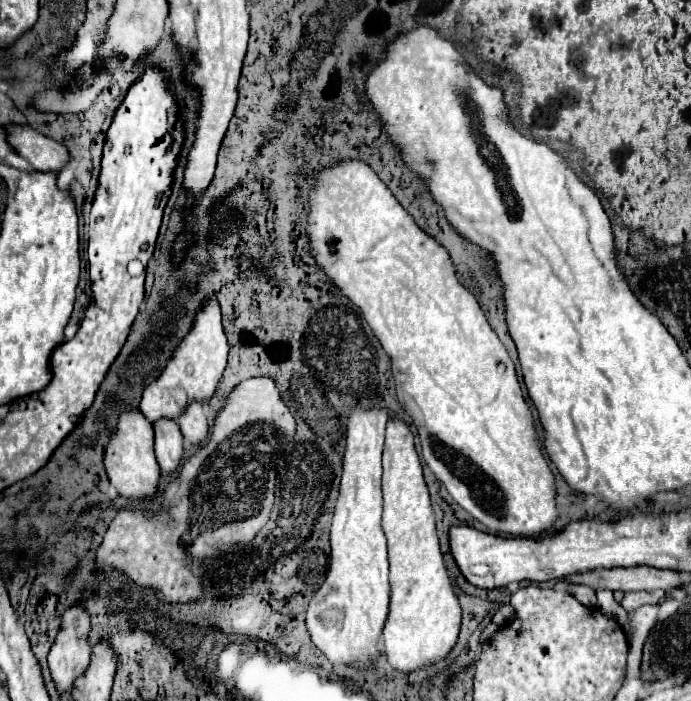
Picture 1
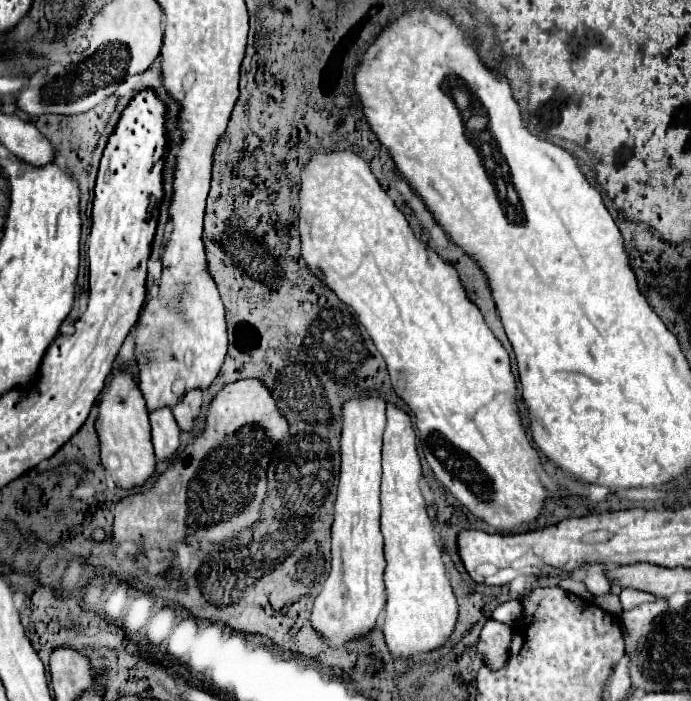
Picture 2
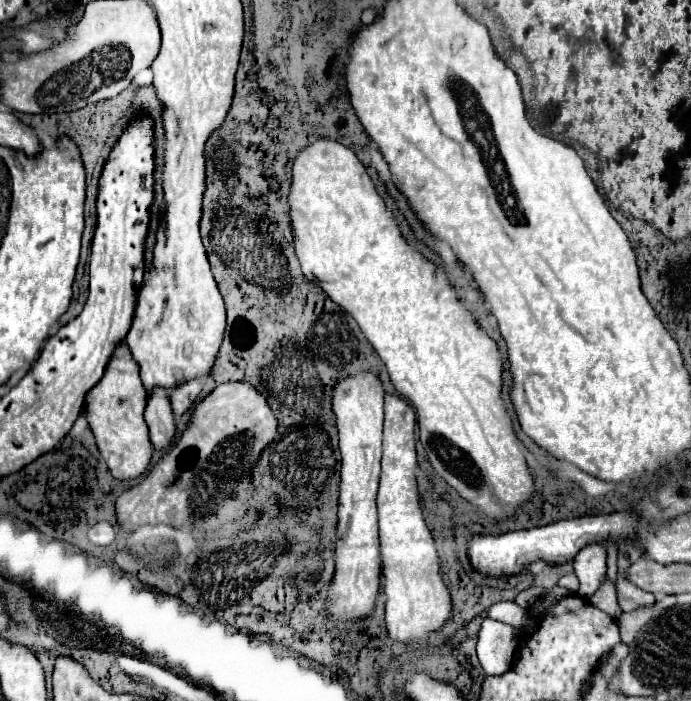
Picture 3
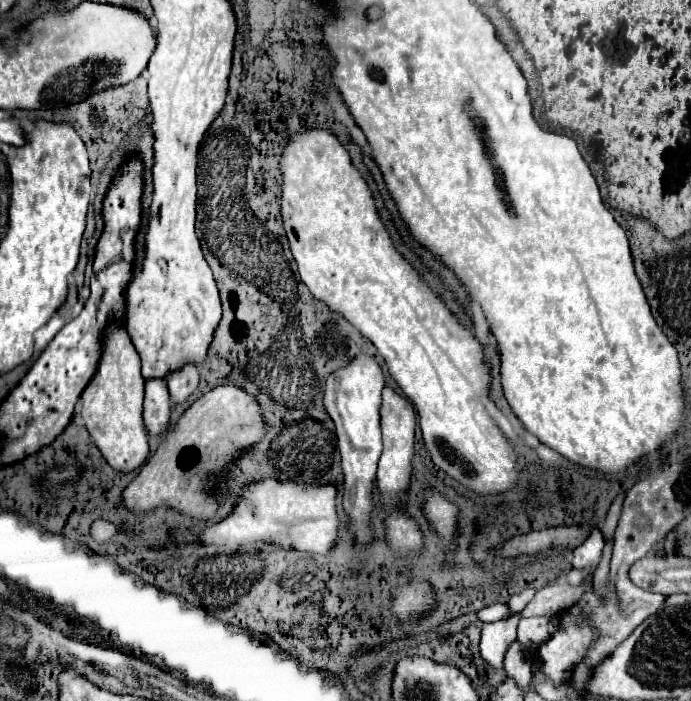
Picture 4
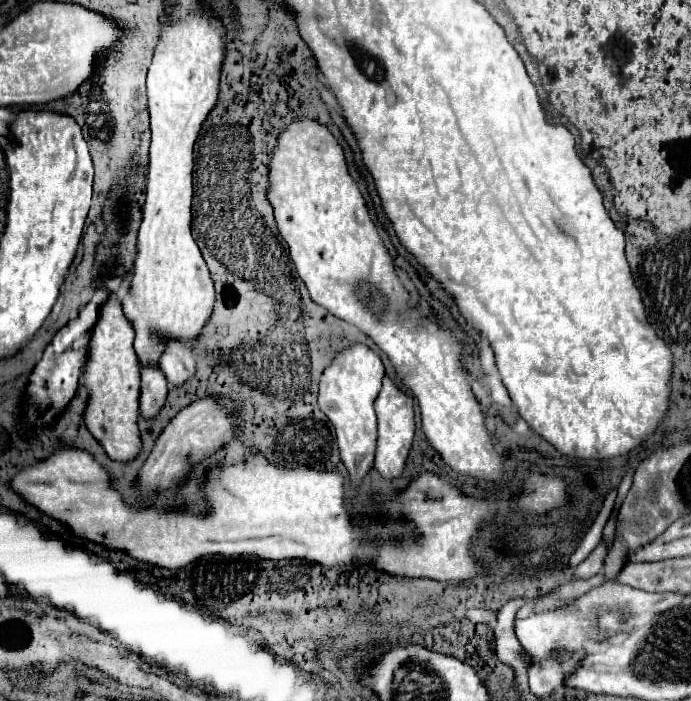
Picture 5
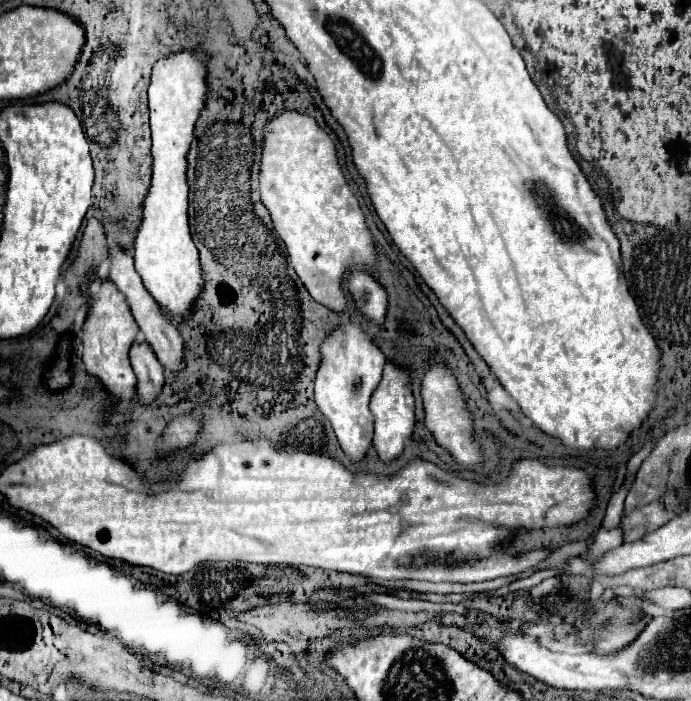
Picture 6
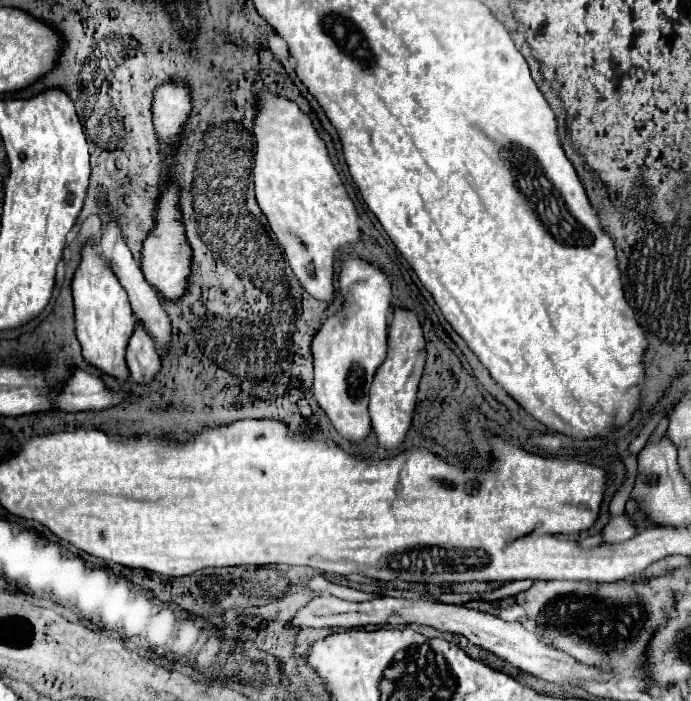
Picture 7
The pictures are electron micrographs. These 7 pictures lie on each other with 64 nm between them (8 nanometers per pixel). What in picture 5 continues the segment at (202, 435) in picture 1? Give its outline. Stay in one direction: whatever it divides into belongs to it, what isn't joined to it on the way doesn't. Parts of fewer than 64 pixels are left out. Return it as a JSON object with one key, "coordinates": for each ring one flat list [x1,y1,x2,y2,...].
{"coordinates":[[170,344,160,368,166,374,170,386,178,388,192,380,196,372,196,360,192,350,186,344]]}

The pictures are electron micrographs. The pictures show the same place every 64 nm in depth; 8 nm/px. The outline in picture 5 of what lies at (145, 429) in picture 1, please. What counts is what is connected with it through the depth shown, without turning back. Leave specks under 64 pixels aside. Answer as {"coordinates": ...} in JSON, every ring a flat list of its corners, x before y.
{"coordinates":[[116,294,110,296,110,300,104,304,100,312,100,320,96,322,96,328,92,330,90,338,90,360,84,368,82,376,82,386,86,390,86,408,84,408,84,422,90,434,102,444,110,460,118,462,130,462,142,452,142,438,140,438,140,428,138,428,138,418,140,418,140,362,134,352,134,332,128,320,124,320,124,312,120,308,120,300]]}

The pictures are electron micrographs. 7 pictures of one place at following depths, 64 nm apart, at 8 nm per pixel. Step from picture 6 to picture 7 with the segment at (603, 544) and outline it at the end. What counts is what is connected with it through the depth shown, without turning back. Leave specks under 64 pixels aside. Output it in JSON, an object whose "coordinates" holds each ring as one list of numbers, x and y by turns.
{"coordinates":[[622,514,622,516,618,516,618,518,612,518,612,520,604,526,604,530,602,530,602,540,604,540,604,544,620,544,620,542,630,540,634,534,636,534,634,526,632,526,630,520]]}

